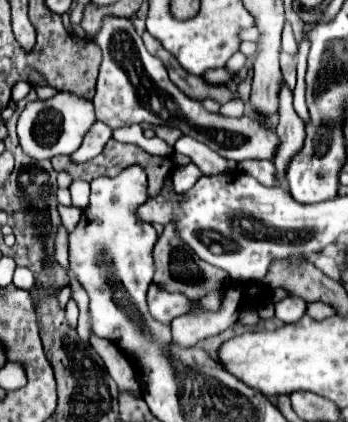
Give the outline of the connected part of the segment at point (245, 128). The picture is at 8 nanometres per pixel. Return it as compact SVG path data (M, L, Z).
M105 16L101 30L93 42L103 52L103 62L97 80L97 92L93 98L95 116L111 128L125 124L151 124L151 126L175 126L183 134L207 144L211 150L221 154L227 160L247 160L247 158L273 158L279 138L269 128L253 124L249 116L225 118L221 114L211 114L203 110L201 102L187 98L167 76L161 60L151 56L143 44L143 38L137 34L131 18Z

